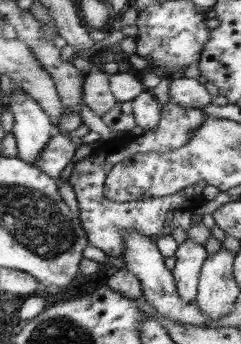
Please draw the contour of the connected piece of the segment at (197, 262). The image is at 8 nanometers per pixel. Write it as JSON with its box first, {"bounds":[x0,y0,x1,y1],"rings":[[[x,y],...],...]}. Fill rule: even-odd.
{"bounds":[172,239,209,303],"rings":[[[187,239],[178,246],[174,256],[176,262],[172,274],[176,279],[177,290],[186,303],[193,303],[198,294],[200,269],[209,256],[205,245]]]}

